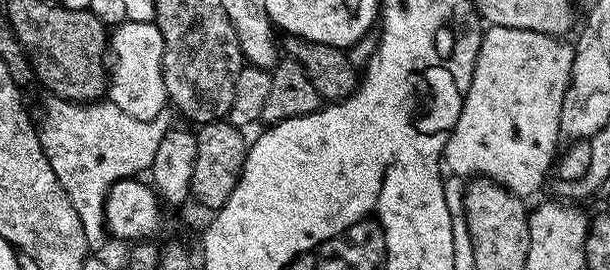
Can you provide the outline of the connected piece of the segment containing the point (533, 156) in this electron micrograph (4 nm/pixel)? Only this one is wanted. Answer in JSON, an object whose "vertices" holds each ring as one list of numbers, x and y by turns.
{"vertices":[[490,26,483,33,474,69,474,83,463,98,460,118,450,131,443,150,443,165,449,171,487,176,521,198,529,198,542,184,545,185,548,170,550,168,551,171,558,152,560,109,566,86,570,83,574,59,573,49,562,42,565,41,552,34,503,26]]}

